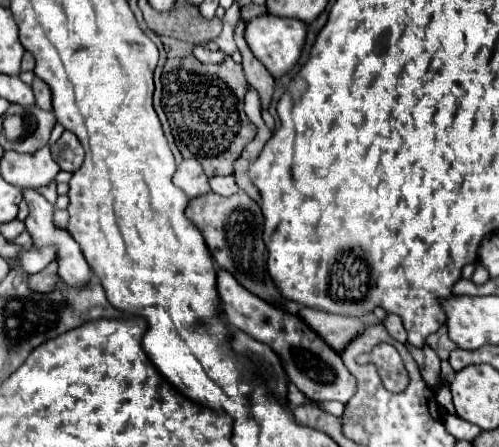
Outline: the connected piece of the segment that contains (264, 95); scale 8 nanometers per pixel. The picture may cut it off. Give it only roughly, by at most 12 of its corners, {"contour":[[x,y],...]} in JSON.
{"contour":[[245,23],[235,29],[235,43],[243,55],[247,83],[259,93],[269,109],[275,79],[255,59],[243,39]]}

